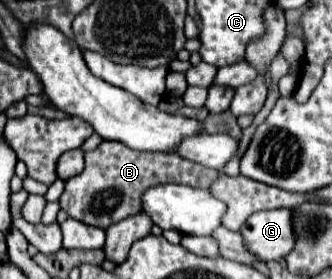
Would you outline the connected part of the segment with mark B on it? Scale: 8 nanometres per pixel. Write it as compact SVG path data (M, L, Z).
M103 141L95 151L85 153L85 169L83 173L65 181L65 191L61 195L61 209L69 213L69 217L83 221L93 227L109 229L113 223L141 213L143 209L143 193L149 187L161 183L183 183L195 185L201 189L209 189L219 177L219 171L203 167L195 161L189 161L177 153L141 153L133 151L119 141Z

